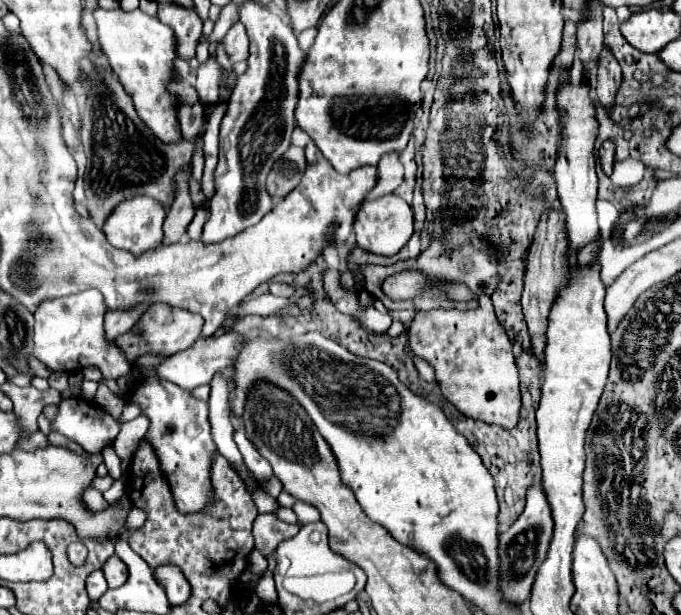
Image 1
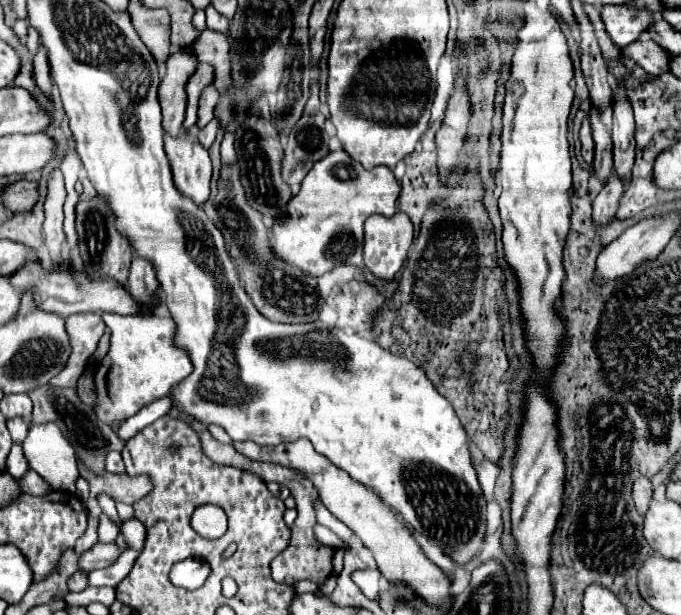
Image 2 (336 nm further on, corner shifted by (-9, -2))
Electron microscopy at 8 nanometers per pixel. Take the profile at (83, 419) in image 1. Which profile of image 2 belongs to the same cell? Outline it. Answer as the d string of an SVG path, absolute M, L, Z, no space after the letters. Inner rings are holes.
M44 423L44 425L32 425L28 431L28 437L22 443L24 457L28 461L28 467L36 471L54 491L76 491L76 479L79 477L79 470L76 455L72 445L64 439L60 429L54 423Z

